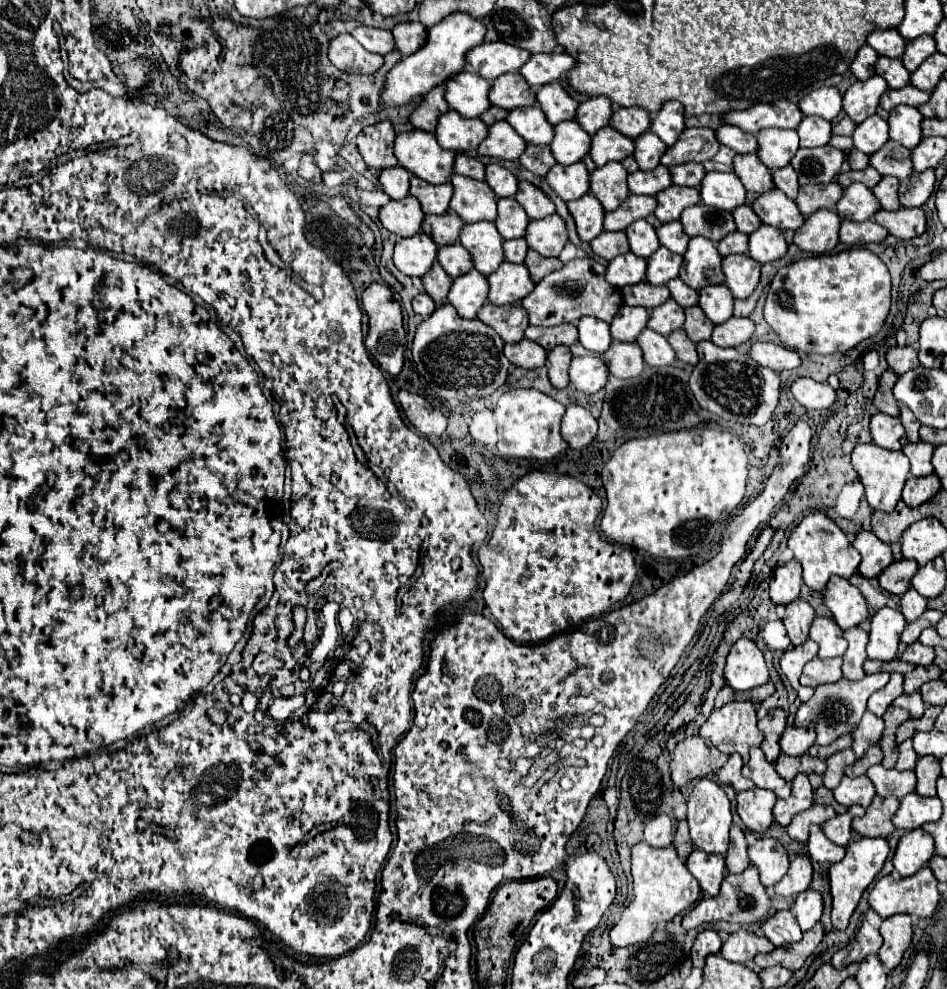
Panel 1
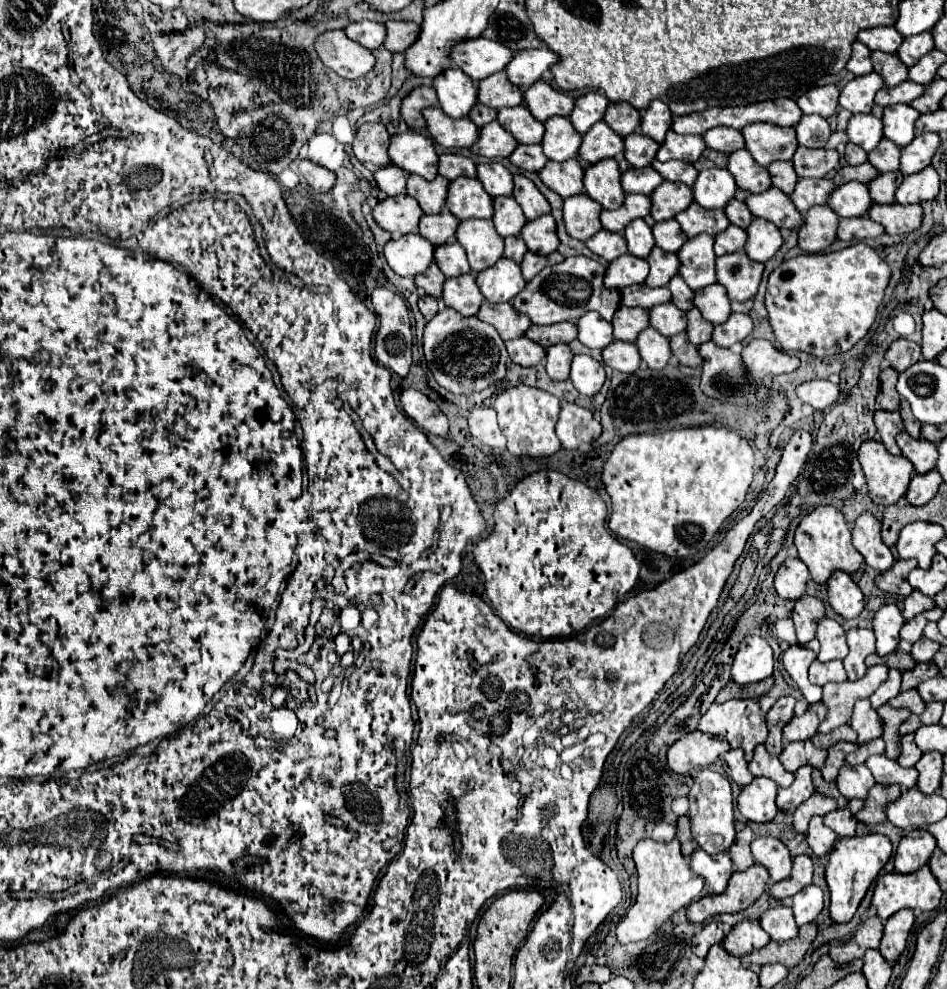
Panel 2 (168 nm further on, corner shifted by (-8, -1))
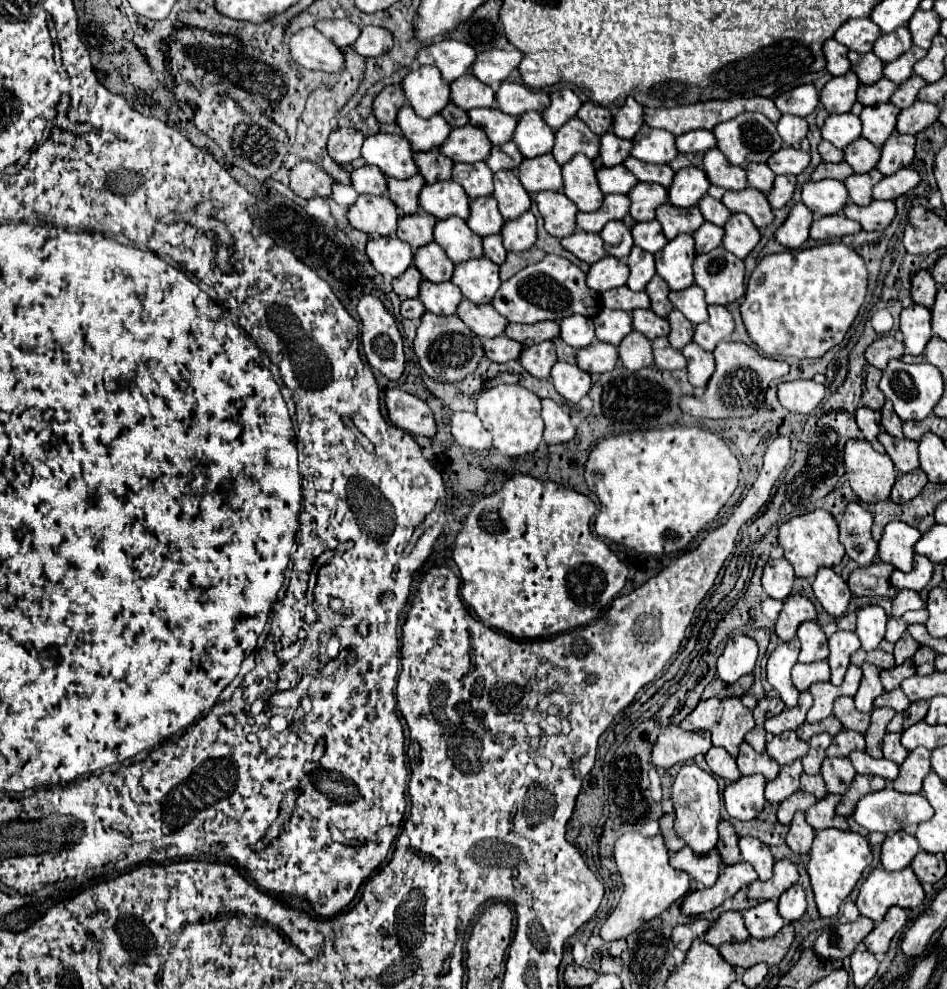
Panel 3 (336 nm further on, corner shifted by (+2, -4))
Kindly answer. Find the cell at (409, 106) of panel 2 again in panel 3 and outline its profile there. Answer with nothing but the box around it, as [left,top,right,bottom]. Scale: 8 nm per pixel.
[374,86,406,124]

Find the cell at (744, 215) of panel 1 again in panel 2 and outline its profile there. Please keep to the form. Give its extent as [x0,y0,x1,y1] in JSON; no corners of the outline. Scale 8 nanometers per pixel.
[724,199,752,229]

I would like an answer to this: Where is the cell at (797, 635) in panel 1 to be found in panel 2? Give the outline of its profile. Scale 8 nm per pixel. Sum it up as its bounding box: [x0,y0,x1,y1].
[792,595,824,645]

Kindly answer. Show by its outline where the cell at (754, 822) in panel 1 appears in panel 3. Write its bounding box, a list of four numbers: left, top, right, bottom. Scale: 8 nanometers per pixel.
[724,776,764,820]

